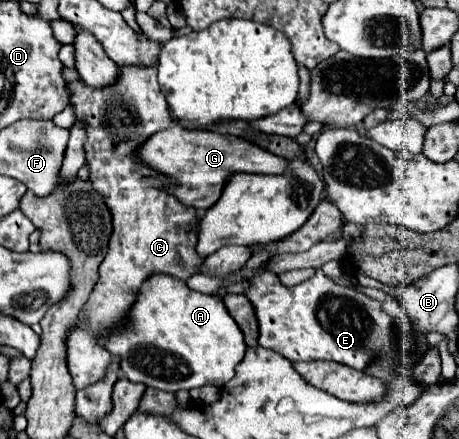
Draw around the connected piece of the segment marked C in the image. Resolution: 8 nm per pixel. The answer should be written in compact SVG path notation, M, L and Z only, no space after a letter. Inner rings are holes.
M119 66L119 78L115 84L109 84L105 88L89 88L81 76L75 70L65 68L63 70L65 84L71 94L71 106L75 110L75 122L83 122L87 130L85 140L85 158L89 164L89 180L93 184L95 192L103 194L103 200L113 216L113 232L109 238L109 250L105 260L99 266L99 282L85 306L85 328L93 334L105 334L115 330L129 312L137 290L141 284L155 272L165 272L175 278L187 280L189 276L197 274L205 262L205 258L197 256L197 226L199 216L197 210L191 206L183 206L173 194L165 190L165 182L169 182L159 172L151 170L147 164L137 160L137 146L141 146L149 136L153 136L159 130L165 130L173 124L173 118L167 108L167 100L161 94L159 82L157 82L157 68L135 68L135 66ZM145 178L157 178L161 184L147 184Z

